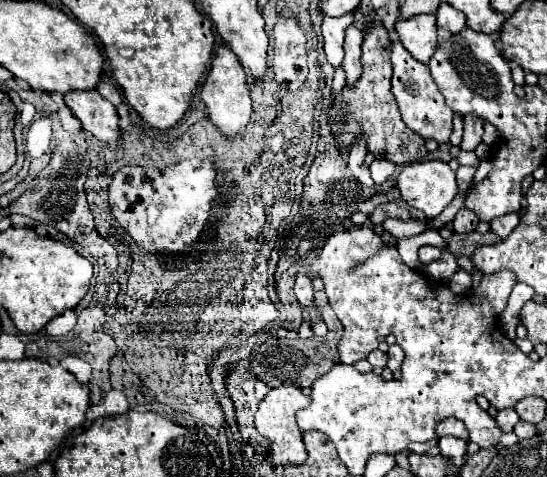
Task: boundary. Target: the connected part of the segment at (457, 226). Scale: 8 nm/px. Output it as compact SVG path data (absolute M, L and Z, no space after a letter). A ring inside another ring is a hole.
M462 208L462 210L456 214L456 218L452 220L452 224L454 224L454 232L458 232L458 234L468 234L468 232L474 232L474 230L476 230L478 218L476 218L476 214L474 214L472 210Z

